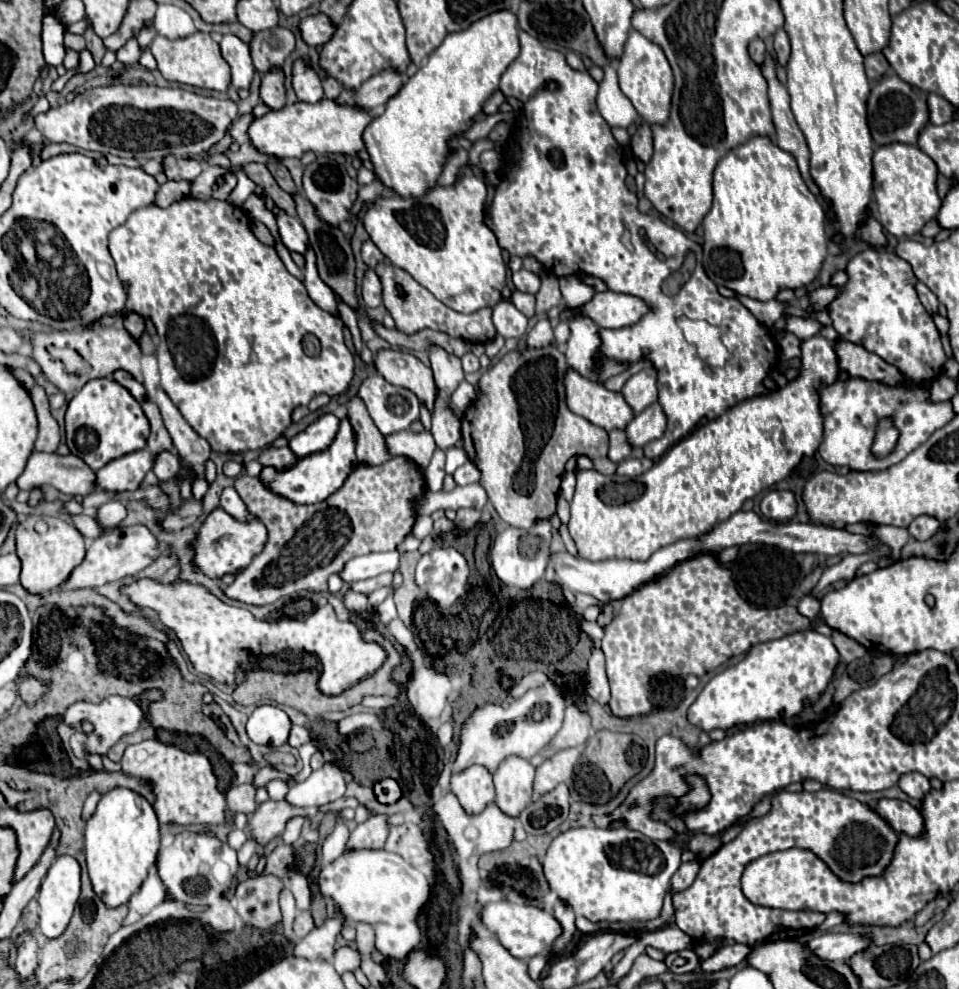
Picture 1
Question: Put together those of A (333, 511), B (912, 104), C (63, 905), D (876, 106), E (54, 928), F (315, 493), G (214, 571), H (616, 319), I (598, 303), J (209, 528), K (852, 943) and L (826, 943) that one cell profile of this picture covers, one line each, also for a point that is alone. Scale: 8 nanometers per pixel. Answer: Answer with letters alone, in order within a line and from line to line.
A
B D
C E
F
G J
H I
K L

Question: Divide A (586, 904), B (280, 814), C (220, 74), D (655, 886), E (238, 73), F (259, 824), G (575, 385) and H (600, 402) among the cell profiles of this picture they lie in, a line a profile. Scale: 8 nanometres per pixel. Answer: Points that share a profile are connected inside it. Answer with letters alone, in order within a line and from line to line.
A D
B F
C
E
G H

